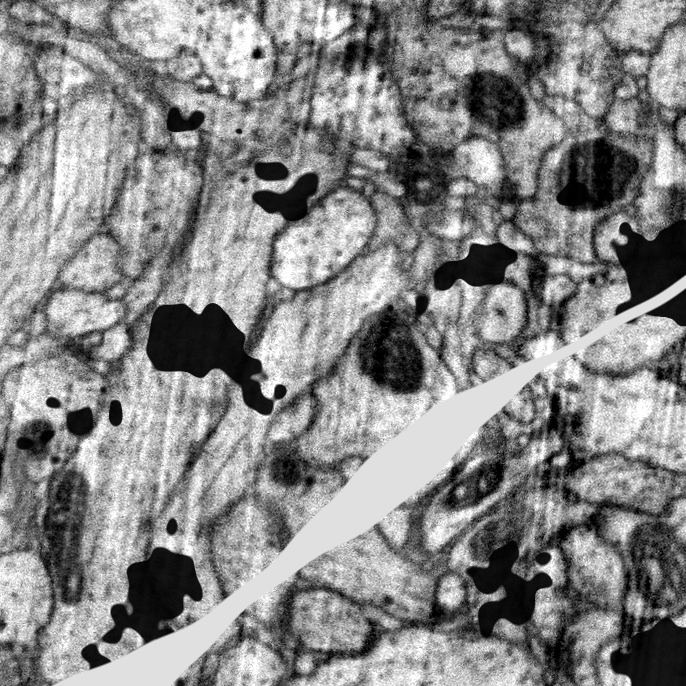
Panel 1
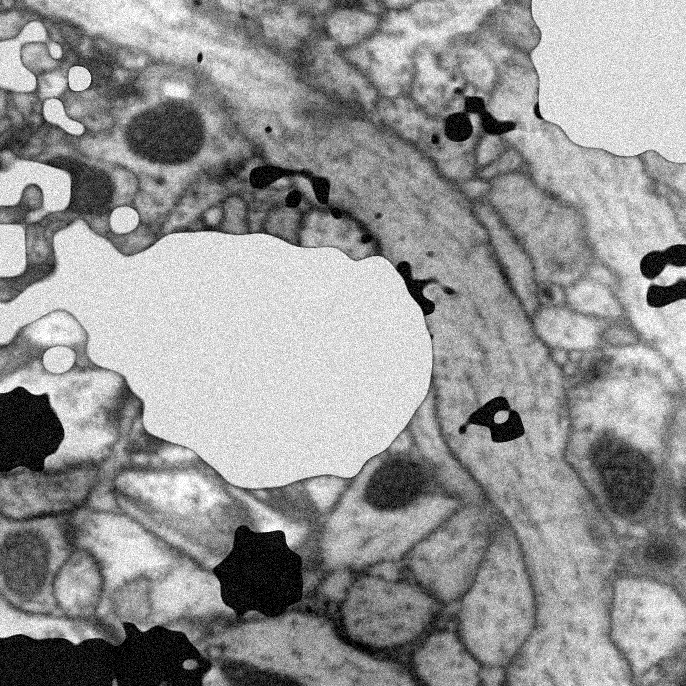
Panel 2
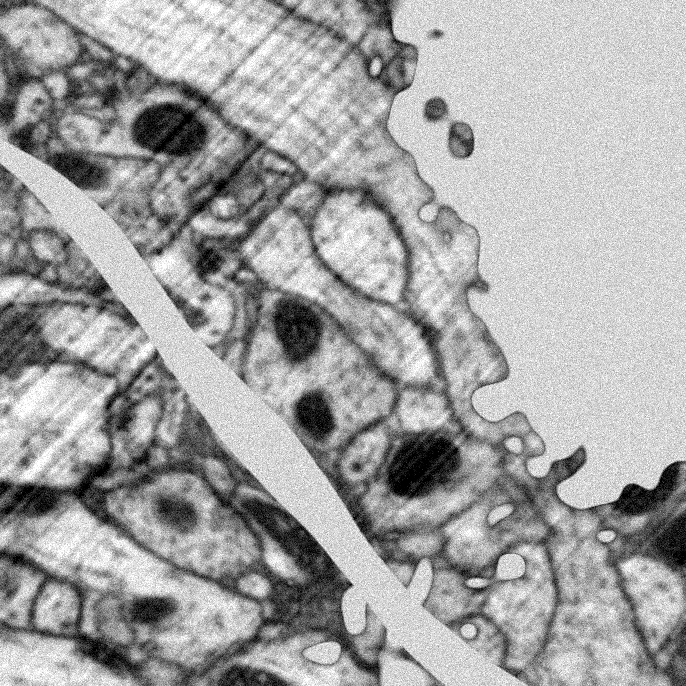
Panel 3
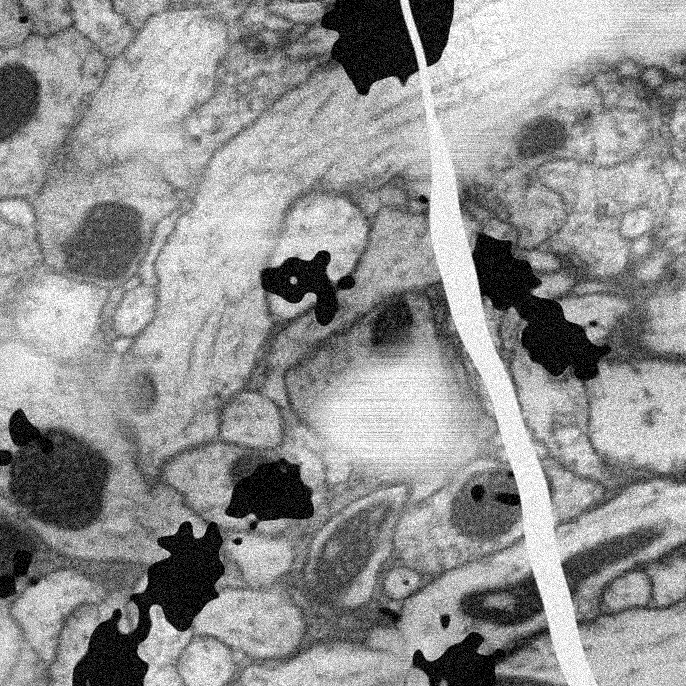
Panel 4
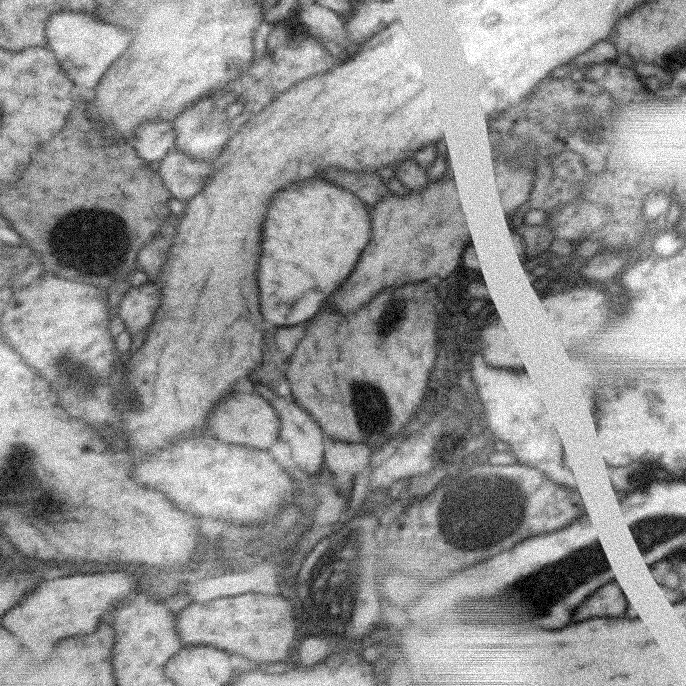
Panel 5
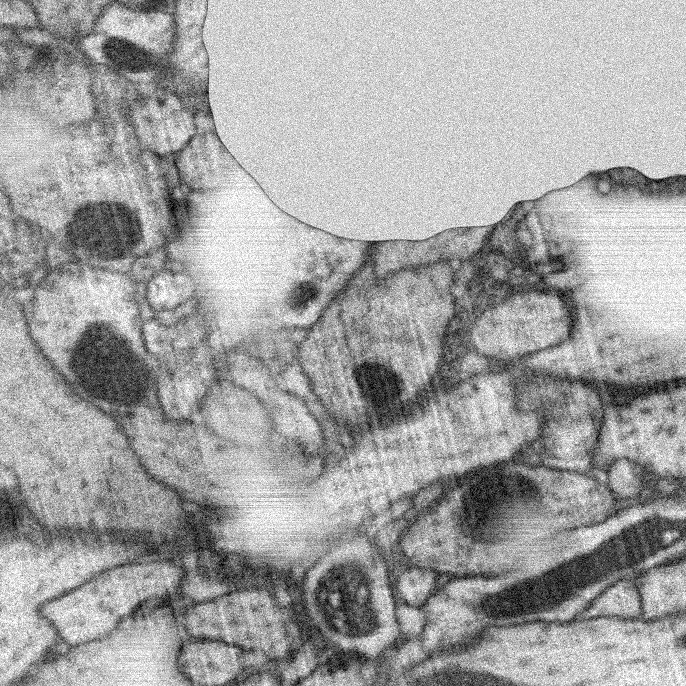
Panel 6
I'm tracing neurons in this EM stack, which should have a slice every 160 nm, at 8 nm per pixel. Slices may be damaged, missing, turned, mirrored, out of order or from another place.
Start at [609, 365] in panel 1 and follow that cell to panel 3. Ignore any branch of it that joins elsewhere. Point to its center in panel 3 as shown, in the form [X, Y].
[95, 337]

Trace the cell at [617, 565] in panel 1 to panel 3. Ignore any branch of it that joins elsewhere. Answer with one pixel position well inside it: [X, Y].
[54, 610]

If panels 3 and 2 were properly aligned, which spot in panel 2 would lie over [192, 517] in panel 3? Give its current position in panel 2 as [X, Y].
[205, 504]

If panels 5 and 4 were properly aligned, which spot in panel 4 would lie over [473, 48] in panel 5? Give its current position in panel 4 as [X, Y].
[455, 55]

